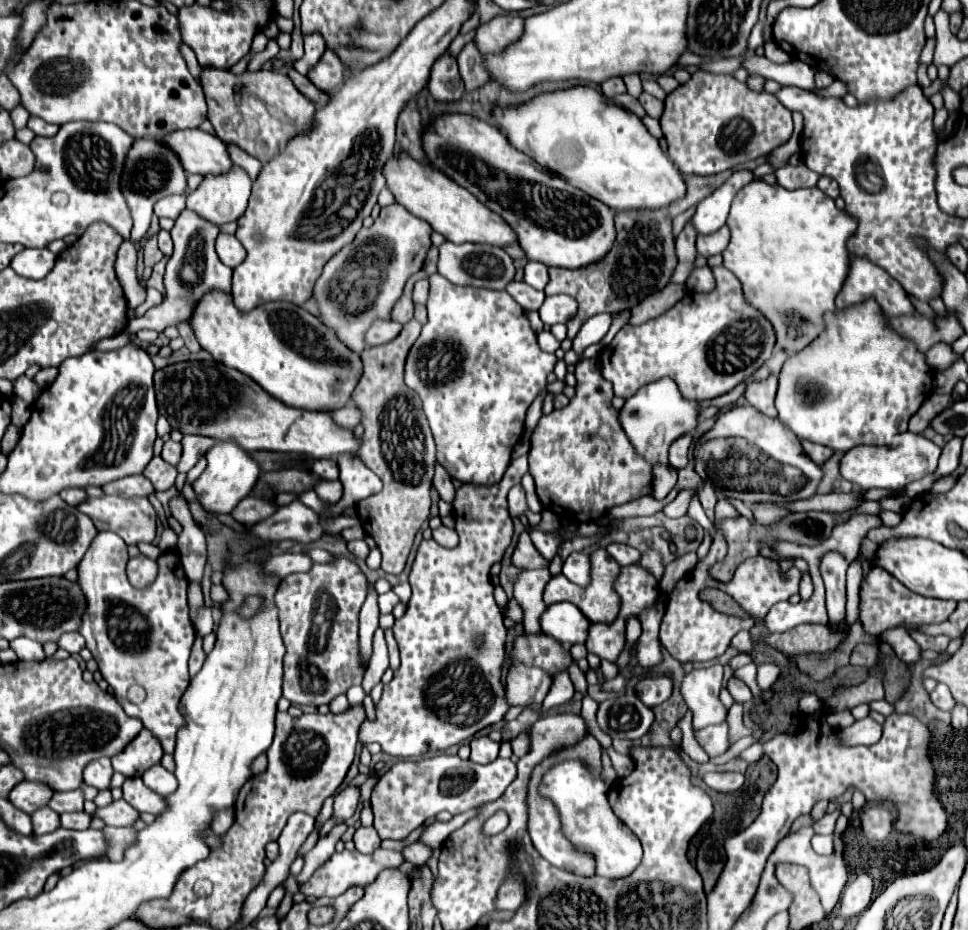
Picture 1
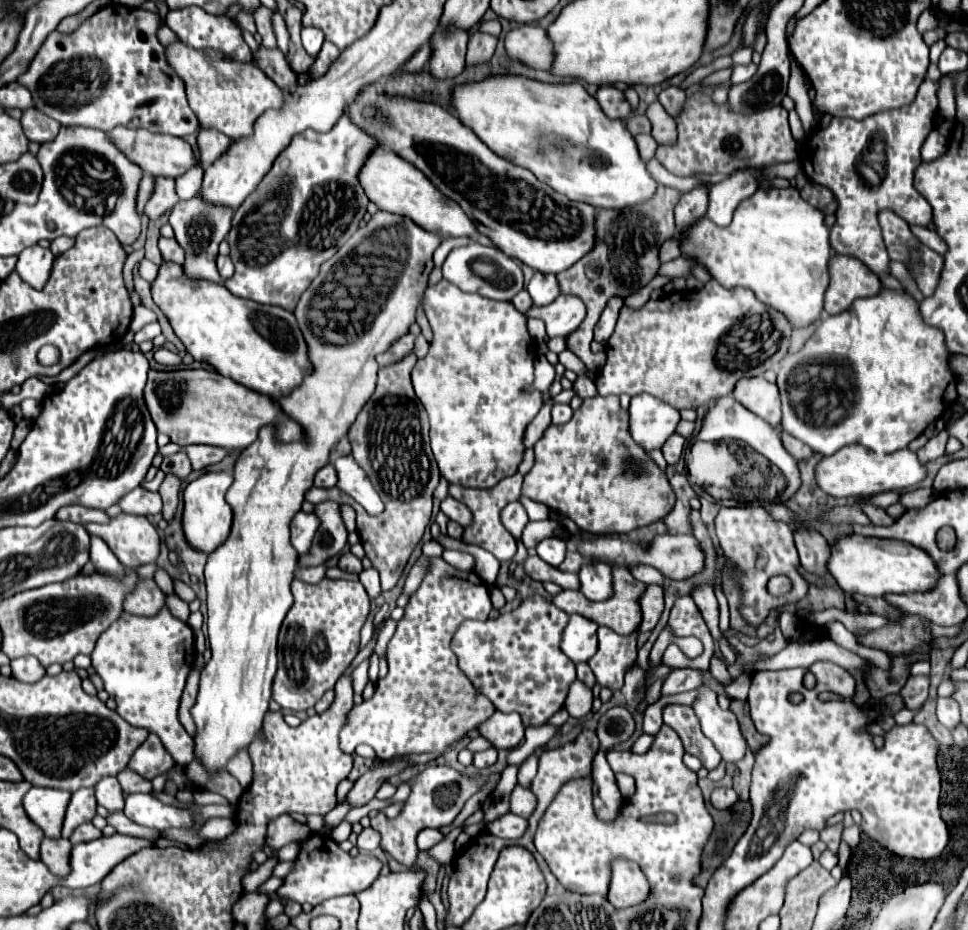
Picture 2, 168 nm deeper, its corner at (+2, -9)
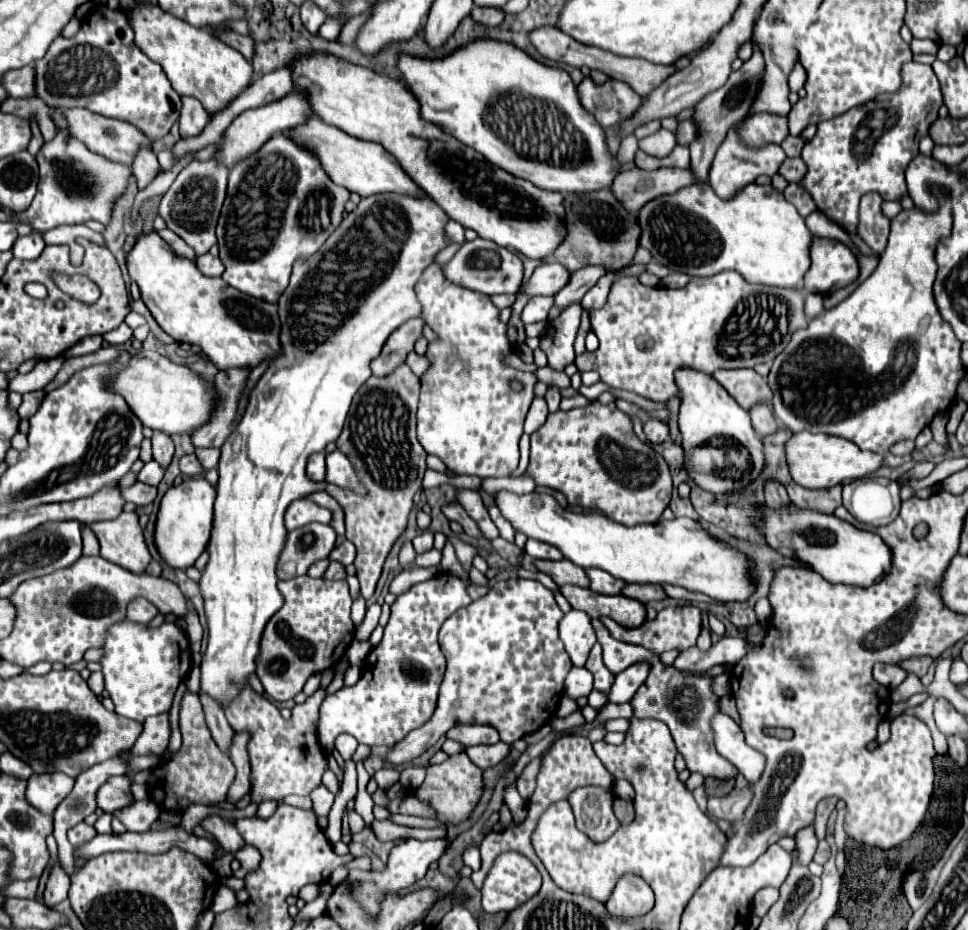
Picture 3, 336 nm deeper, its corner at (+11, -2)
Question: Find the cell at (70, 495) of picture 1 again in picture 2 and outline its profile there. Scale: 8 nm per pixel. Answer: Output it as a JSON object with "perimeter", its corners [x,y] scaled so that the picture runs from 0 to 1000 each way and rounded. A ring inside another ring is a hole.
{"perimeter":[[[70,543],[70,545],[62,547],[56,554],[56,558],[76,560],[76,562],[83,562],[83,565],[89,565],[89,562],[110,562],[110,560],[114,560],[114,556],[112,556],[110,549],[91,547],[91,545],[85,545],[85,543]]]}

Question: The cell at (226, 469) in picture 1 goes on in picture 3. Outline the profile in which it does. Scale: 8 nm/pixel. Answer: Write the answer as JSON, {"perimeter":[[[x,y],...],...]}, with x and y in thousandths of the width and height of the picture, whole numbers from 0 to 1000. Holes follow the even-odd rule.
{"perimeter":[[[210,512],[189,516],[187,520],[177,523],[170,529],[162,553],[160,585],[164,596],[175,609],[195,611],[214,589],[220,568],[220,538],[222,538],[222,525]]]}

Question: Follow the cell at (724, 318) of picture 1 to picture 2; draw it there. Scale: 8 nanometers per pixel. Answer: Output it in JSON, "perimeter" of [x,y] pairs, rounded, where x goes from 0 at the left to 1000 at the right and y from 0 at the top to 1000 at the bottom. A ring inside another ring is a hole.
{"perimeter":[[[738,300],[731,302],[723,313],[713,315],[696,313],[682,322],[671,322],[661,332],[645,328],[632,362],[626,373],[626,392],[616,408],[620,425],[661,425],[671,423],[696,440],[721,440],[733,435],[738,429],[754,425],[760,410],[769,405],[783,405],[798,397],[804,388],[814,382],[818,349],[793,328],[787,328],[775,311],[760,309],[748,311]]]}

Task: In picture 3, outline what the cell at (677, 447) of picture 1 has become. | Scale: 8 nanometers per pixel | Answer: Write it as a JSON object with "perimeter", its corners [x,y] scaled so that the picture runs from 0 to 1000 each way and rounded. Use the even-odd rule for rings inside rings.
{"perimeter":[[[670,452],[668,456],[664,456],[664,462],[673,477],[685,477],[691,471],[691,458],[683,452]]]}

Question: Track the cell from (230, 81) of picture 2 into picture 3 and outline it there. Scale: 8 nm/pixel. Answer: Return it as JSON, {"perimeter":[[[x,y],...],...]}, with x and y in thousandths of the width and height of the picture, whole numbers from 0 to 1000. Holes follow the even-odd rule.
{"perimeter":[[[142,2],[139,11],[133,11],[135,28],[139,32],[142,49],[162,69],[168,71],[179,97],[185,103],[204,105],[216,123],[232,118],[247,101],[259,92],[261,71],[241,54],[237,47],[218,39],[212,30],[195,28],[191,22],[166,11],[164,6]]]}

